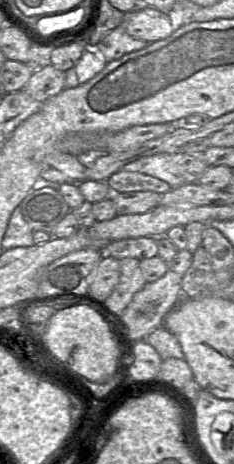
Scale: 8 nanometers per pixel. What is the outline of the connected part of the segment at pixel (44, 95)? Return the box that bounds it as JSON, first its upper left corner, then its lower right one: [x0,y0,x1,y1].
[24,62,65,102]

